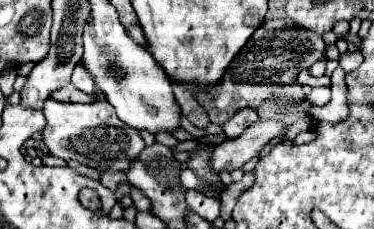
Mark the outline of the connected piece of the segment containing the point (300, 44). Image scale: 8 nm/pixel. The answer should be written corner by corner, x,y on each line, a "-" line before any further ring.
288,19
264,21
230,63
224,81
212,89
198,91
196,99
208,111
212,123
224,125
234,113
244,107
260,107
264,101
274,101
272,87
296,83
302,69
310,69
312,63
326,59
326,47
328,45
324,43
322,35
298,27

